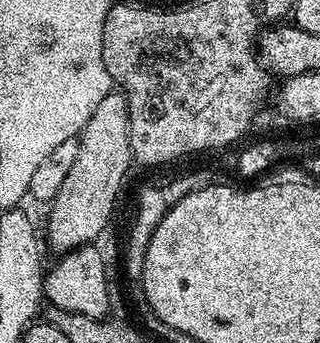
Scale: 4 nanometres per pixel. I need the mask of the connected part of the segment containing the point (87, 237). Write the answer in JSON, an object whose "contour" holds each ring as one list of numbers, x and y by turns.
{"contour":[[111,89,104,101,96,103,96,113,84,125,81,135,77,136,78,148,76,161,71,165,66,180,60,184,60,193,49,204,50,216,46,219,44,239,55,247,55,252,65,253,74,251,78,247,85,247,95,242,94,238,105,229,114,215,114,206,118,203,118,194,122,191,122,182,132,168,130,153,130,114,126,96,117,89]]}

